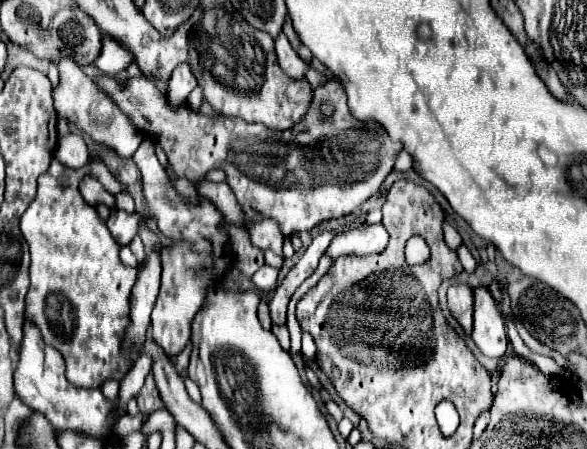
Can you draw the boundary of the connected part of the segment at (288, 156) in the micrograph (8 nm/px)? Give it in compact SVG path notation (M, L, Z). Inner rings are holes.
M103 75L95 83L115 99L145 137L159 143L177 177L187 177L191 183L197 183L203 179L203 173L223 169L237 203L277 221L285 237L293 231L311 231L321 221L353 213L379 191L385 177L393 171L397 153L403 149L401 143L389 139L377 121L359 121L351 115L347 95L337 79L317 87L305 117L283 133L225 115L203 115L191 111L187 105L173 109L167 93L143 75L127 83L117 83ZM325 99L335 105L333 123L309 123L309 119L317 117L317 103Z

